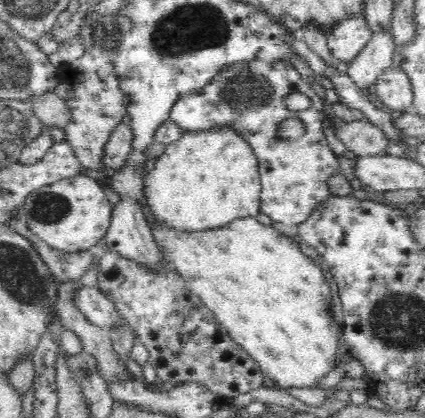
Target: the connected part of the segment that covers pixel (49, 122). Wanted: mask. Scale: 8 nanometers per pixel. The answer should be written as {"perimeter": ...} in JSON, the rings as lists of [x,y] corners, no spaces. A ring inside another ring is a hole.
{"perimeter":[[[49,92],[45,96],[37,96],[33,100],[32,110],[35,117],[43,127],[49,129],[59,129],[65,131],[69,124],[73,122],[73,114],[54,92]]]}

